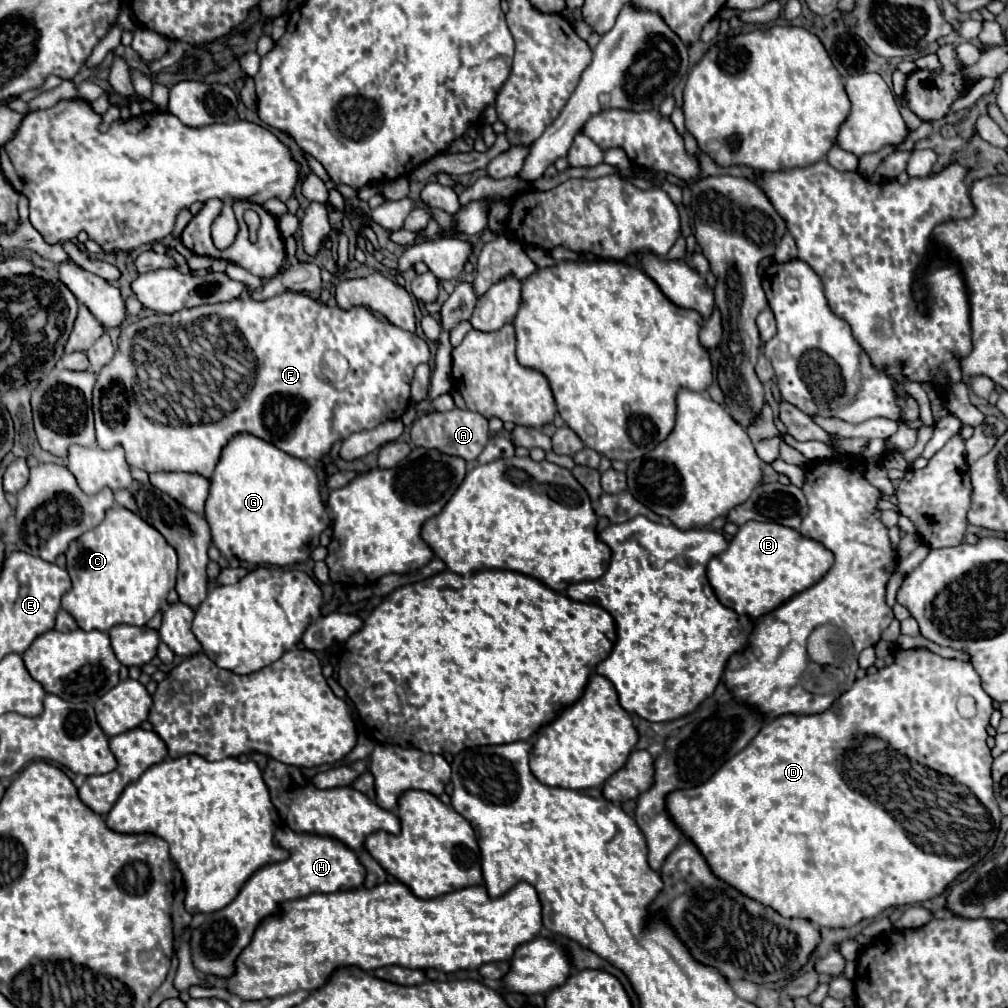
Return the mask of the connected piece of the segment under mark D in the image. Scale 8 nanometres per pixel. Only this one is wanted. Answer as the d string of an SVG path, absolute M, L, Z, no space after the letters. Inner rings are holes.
M926 648L896 650L894 662L890 666L882 668L876 676L864 676L862 680L856 680L852 684L852 688L848 692L844 692L828 710L824 710L820 714L808 714L808 716L782 714L782 716L770 720L768 724L764 724L764 728L756 734L756 738L742 752L738 752L732 760L728 760L704 784L670 792L666 796L666 812L672 818L672 822L680 828L682 836L700 850L700 854L708 862L714 876L718 876L722 882L730 884L744 896L756 900L764 906L774 908L784 918L808 918L810 922L814 922L818 926L826 926L826 928L852 928L854 924L858 924L862 920L876 918L880 912L884 912L890 906L910 906L910 904L920 904L928 898L940 896L944 892L944 888L960 872L968 870L972 864L976 864L980 858L984 858L990 852L990 848L994 846L1002 812L992 794L992 778L990 778L992 756L986 746L986 738L988 738L986 728L988 728L990 716L992 716L992 698L982 690L980 678L970 662L960 660L960 658L942 658ZM960 698L974 700L974 714L966 716L962 712ZM856 734L870 734L870 736L882 738L904 756L900 756L898 752L894 752L888 746L884 752L884 762L872 762L874 766L872 766L870 774L842 774L840 772L840 756L850 746L850 742Z

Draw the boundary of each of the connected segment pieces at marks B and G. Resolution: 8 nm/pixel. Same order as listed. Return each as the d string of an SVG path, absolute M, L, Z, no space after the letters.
M748 522L738 528L730 546L708 562L706 574L720 604L738 614L760 618L792 596L814 586L830 570L832 562L834 556L830 550L804 538L792 528L784 528L782 524Z
M236 434L222 450L220 460L210 478L210 492L206 498L206 512L212 532L212 544L226 560L238 558L248 564L290 566L304 562L318 546L320 534L328 528L330 518L318 490L318 474L304 460L294 458L274 444L264 442L252 434Z

